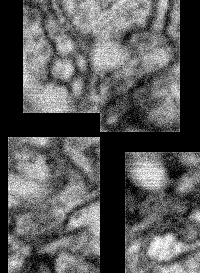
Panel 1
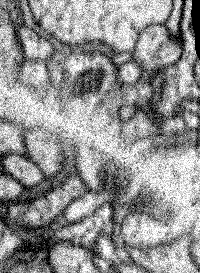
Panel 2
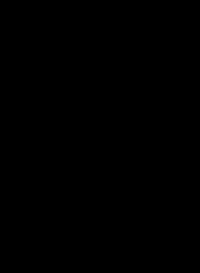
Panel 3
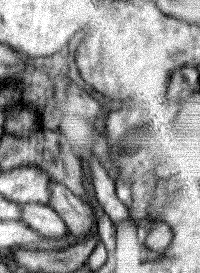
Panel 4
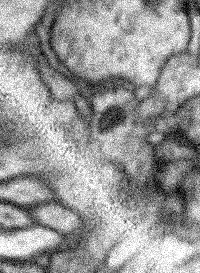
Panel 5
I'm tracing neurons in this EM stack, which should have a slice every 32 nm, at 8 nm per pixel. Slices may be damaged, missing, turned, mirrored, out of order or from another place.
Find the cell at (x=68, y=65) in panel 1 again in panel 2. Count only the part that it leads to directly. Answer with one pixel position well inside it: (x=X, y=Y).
(x=35, y=74)

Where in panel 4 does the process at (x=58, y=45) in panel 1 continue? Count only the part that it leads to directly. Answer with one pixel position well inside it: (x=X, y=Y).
(x=82, y=105)

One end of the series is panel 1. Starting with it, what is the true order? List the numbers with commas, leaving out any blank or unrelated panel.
1, 5, 2, 4

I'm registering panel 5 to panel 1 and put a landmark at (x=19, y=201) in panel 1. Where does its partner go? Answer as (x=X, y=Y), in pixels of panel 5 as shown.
(x=58, y=237)

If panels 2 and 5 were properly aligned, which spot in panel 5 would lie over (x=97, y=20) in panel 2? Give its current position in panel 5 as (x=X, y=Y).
(x=116, y=55)

